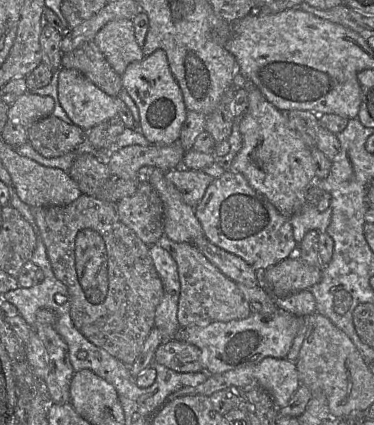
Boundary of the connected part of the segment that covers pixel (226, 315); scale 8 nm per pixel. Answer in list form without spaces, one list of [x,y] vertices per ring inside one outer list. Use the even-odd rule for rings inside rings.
[[[165,235],[158,240],[157,244],[170,253],[178,267],[180,295],[177,320],[181,328],[243,320],[252,314],[238,285],[211,264],[193,244],[177,243]]]

